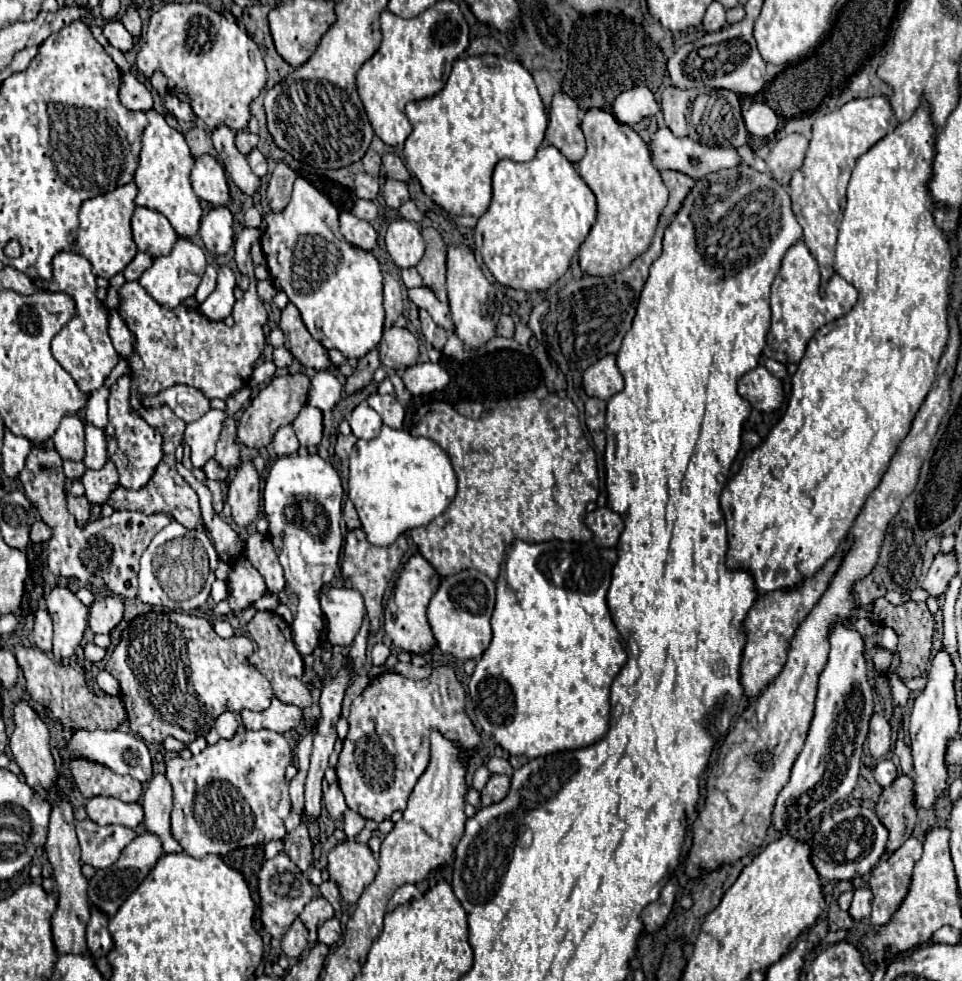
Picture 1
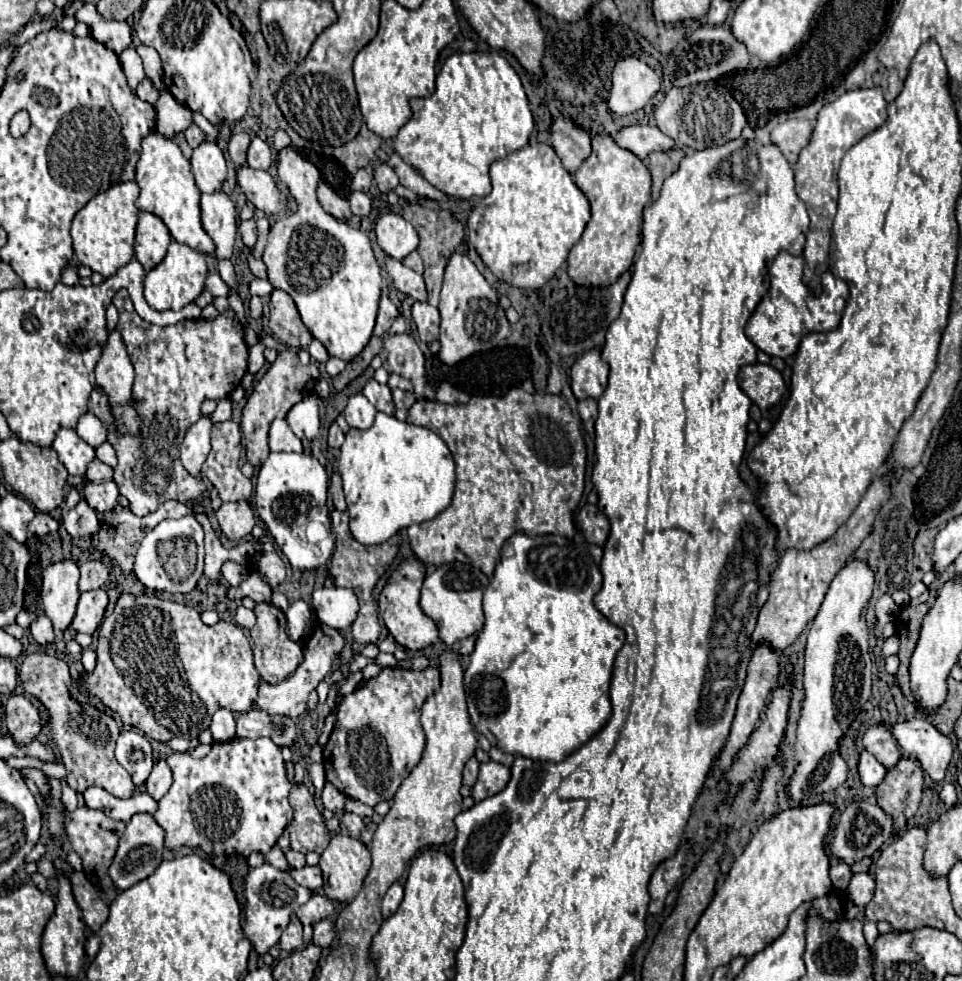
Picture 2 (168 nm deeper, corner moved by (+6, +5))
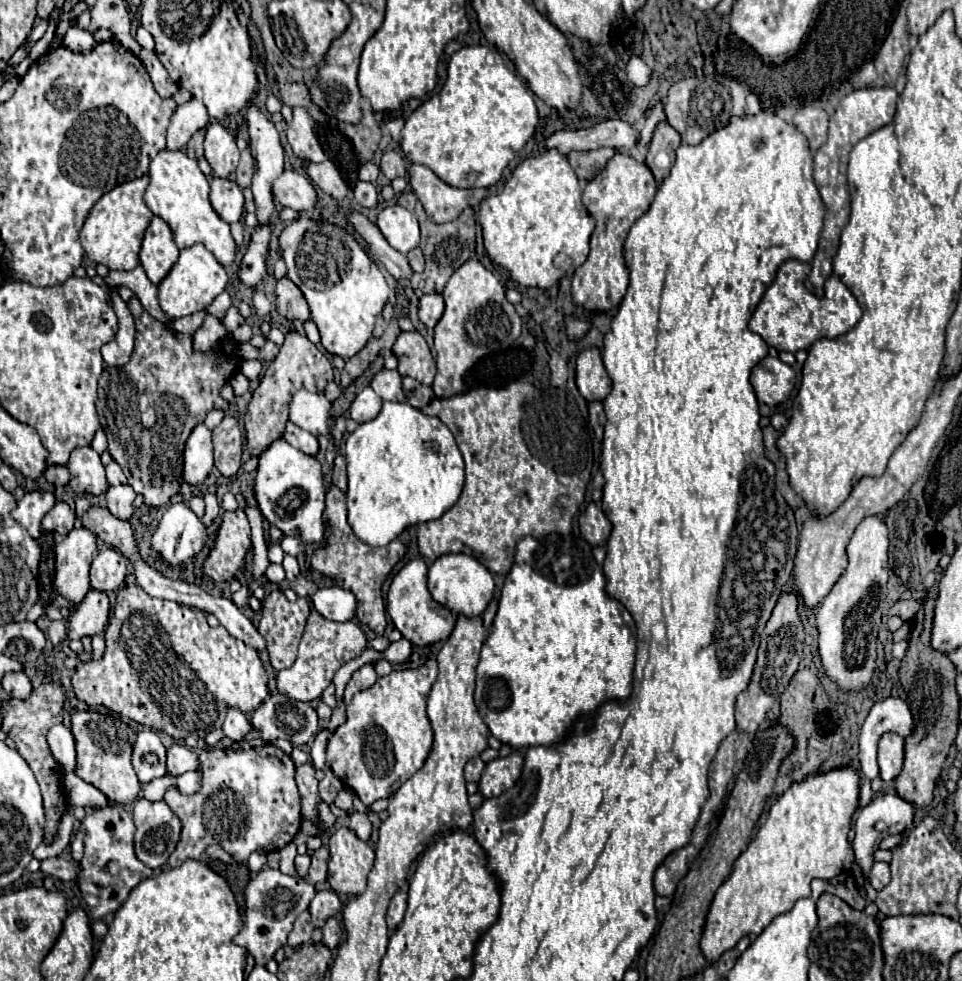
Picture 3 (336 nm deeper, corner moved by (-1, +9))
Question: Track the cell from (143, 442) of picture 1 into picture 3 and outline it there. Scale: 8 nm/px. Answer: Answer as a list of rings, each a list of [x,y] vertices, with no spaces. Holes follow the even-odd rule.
[[[113,288],[111,292],[111,302],[113,302],[113,310],[119,318],[117,324],[117,334],[115,338],[103,346],[103,360],[107,366],[123,366],[129,362],[131,352],[133,352],[133,342],[135,342],[135,322],[133,316],[127,308],[127,304],[121,300],[117,288]]]

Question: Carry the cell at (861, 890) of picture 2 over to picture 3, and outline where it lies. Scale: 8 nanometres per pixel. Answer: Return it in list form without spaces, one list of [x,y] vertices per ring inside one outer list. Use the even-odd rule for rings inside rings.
[[[875,862],[873,868],[871,868],[871,874],[869,874],[869,882],[875,890],[881,890],[883,886],[887,886],[891,880],[889,876],[889,864],[887,862]]]

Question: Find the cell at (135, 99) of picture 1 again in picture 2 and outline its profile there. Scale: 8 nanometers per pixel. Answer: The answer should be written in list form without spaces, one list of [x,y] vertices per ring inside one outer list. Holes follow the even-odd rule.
[[[142,80],[142,82],[138,84],[136,94],[138,94],[140,100],[144,100],[144,102],[148,102],[148,104],[152,104],[152,106],[154,106],[156,100],[158,100],[158,90],[152,86],[150,80]]]

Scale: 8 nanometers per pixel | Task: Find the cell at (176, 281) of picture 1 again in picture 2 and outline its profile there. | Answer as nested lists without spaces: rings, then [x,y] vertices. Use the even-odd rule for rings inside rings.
[[[172,242],[168,248],[166,258],[146,272],[144,276],[144,298],[154,310],[180,310],[186,304],[194,302],[196,296],[204,290],[204,278],[206,278],[208,266],[204,260],[204,254],[192,250],[186,244]]]

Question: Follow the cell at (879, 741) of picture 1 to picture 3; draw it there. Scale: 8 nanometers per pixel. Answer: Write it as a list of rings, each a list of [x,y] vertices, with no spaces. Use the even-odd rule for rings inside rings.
[[[889,732],[879,742],[879,776],[883,782],[893,782],[903,768],[903,738]]]

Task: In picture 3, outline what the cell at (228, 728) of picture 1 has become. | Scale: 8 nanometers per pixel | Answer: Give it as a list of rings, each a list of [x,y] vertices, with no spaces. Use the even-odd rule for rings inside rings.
[[[231,708],[231,710],[227,712],[225,724],[223,724],[225,736],[231,738],[231,740],[235,740],[235,742],[239,742],[239,740],[243,740],[243,738],[249,734],[249,730],[251,730],[249,718],[247,718],[241,710]]]

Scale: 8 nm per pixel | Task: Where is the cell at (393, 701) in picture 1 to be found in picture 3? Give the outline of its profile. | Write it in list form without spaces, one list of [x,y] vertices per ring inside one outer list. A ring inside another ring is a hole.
[[[431,658],[425,660],[425,664],[415,670],[401,672],[393,670],[391,674],[377,678],[377,682],[371,688],[361,690],[353,696],[351,704],[347,706],[347,722],[341,724],[329,738],[327,762],[333,774],[343,784],[347,784],[365,806],[371,806],[375,800],[389,798],[391,794],[395,794],[401,788],[401,784],[425,764],[433,744],[433,730],[425,712],[425,704],[435,678],[437,678],[437,662]]]

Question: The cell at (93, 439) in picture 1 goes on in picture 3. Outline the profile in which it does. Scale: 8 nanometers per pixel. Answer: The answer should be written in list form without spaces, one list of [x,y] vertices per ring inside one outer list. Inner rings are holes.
[[[111,462],[111,464],[107,466],[107,480],[109,480],[111,486],[127,484],[127,478],[125,478],[125,474],[123,474],[123,470],[121,470],[121,466],[119,466],[117,462]]]

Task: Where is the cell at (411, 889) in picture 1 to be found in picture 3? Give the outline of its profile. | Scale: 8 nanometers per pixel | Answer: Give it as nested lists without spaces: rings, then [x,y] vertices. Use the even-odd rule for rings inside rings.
[[[399,890],[391,898],[391,904],[389,904],[389,910],[387,910],[387,926],[389,926],[389,930],[395,930],[399,926],[399,922],[403,920],[405,908],[407,908],[407,894],[403,890]]]

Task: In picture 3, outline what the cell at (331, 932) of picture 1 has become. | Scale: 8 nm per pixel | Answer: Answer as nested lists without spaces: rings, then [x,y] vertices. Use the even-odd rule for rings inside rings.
[[[329,918],[327,924],[323,926],[323,944],[329,950],[333,950],[333,948],[337,948],[339,940],[341,940],[341,926],[339,926],[339,922],[335,918]]]

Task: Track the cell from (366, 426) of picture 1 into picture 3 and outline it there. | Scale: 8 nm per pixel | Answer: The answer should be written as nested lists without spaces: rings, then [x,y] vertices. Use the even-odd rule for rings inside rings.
[[[367,386],[367,388],[363,388],[359,394],[357,394],[357,398],[353,400],[353,404],[351,404],[351,408],[349,408],[349,416],[355,420],[355,422],[369,422],[369,420],[373,420],[377,414],[379,414],[379,410],[381,410],[381,404],[383,404],[383,400],[373,392],[373,388],[371,386]]]

